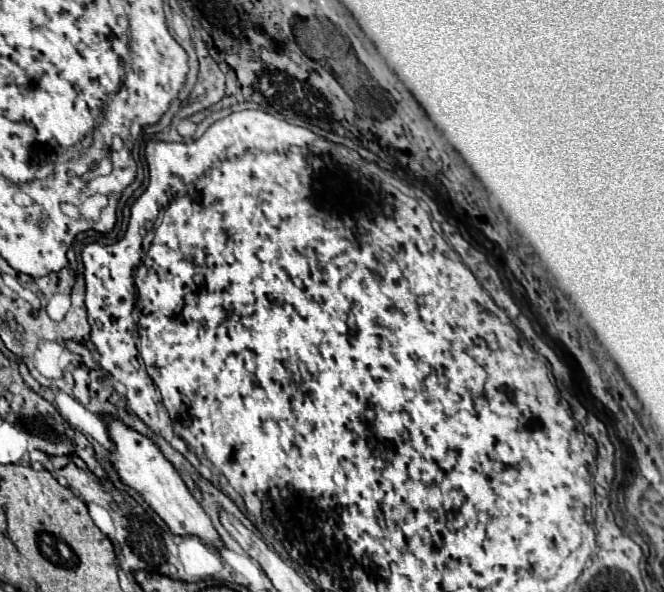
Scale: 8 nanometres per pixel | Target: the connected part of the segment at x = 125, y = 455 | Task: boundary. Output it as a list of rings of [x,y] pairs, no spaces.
[[[118,419],[108,421],[108,431],[114,441],[114,451],[110,451],[110,461],[112,461],[114,469],[118,471],[120,479],[126,485],[134,487],[146,499],[146,503],[164,519],[164,523],[170,527],[170,531],[174,535],[182,535],[182,537],[194,535],[194,537],[202,539],[206,545],[210,545],[212,549],[220,551],[224,547],[224,543],[222,543],[220,535],[216,533],[210,517],[204,513],[200,503],[190,495],[190,491],[186,489],[186,485],[180,479],[180,475],[176,473],[176,469],[172,467],[170,461],[164,459],[164,455],[158,451],[158,447],[144,435],[128,429]]]

